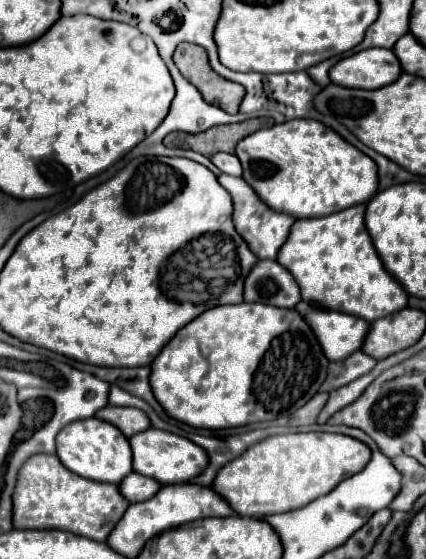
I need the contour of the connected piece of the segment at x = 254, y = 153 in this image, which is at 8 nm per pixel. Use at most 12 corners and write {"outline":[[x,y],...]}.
{"outline":[[314,119],[236,145],[274,211],[324,217],[376,195],[376,163]]}

